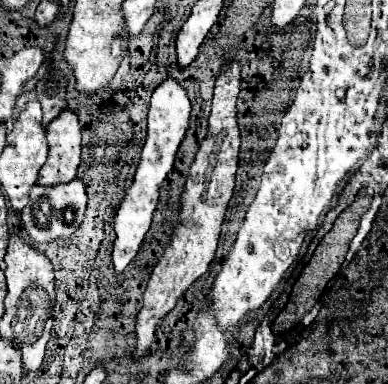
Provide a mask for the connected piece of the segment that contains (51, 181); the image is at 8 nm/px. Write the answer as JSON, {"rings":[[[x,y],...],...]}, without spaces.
{"rings":[[[62,110],[46,128],[48,138],[48,160],[40,168],[40,186],[56,186],[76,178],[80,164],[80,124],[72,110]]]}

